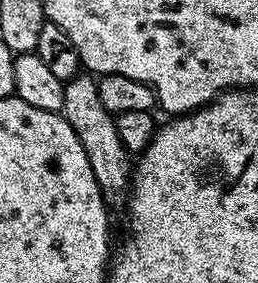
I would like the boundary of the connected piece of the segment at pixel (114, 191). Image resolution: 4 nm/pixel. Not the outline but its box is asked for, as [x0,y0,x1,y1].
[59,73,134,208]

